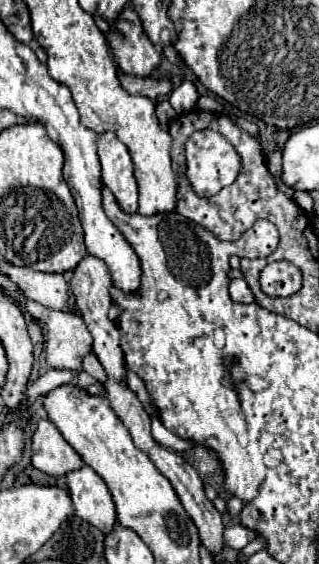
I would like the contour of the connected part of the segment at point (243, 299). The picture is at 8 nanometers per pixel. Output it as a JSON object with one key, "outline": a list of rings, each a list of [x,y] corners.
{"outline":[[[243,278],[231,280],[229,296],[231,296],[231,300],[235,300],[239,304],[251,304],[253,302],[253,294],[251,294],[251,290],[249,290],[249,286],[247,286],[247,282]]]}

